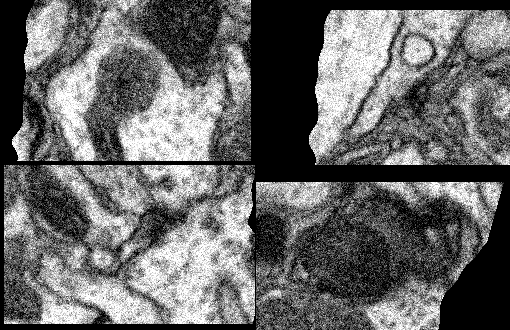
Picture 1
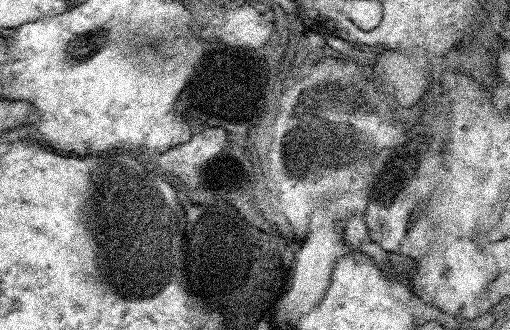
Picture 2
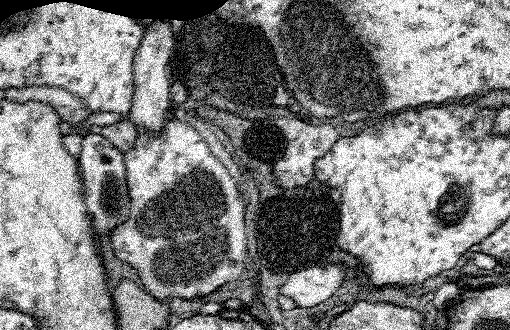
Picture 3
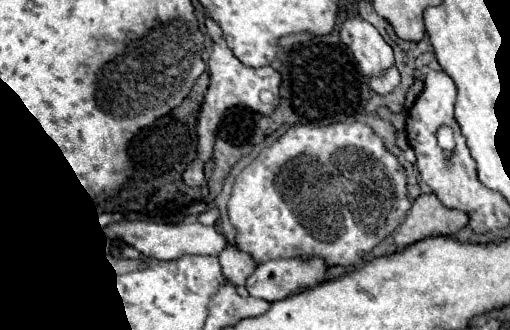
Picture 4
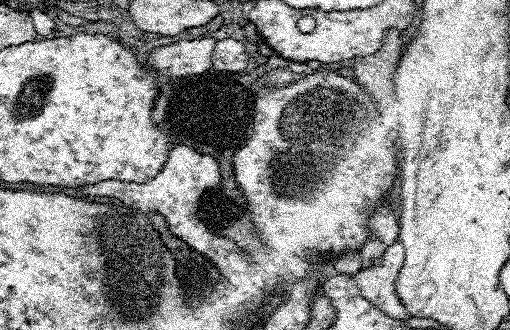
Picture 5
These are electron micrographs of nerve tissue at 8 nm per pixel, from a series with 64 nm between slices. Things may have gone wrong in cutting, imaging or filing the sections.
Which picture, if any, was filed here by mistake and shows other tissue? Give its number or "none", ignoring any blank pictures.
none

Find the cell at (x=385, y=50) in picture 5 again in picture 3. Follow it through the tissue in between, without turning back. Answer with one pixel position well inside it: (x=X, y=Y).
(x=138, y=314)

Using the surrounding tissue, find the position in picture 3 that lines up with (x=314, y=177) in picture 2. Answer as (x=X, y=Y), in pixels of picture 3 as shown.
(x=184, y=176)

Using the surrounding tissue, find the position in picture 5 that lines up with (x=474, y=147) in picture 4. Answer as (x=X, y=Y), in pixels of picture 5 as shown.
(x=334, y=3)

